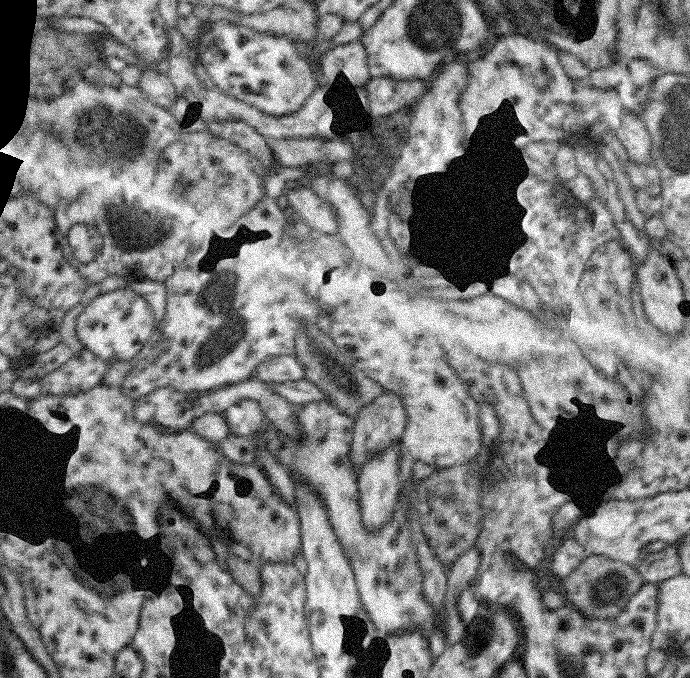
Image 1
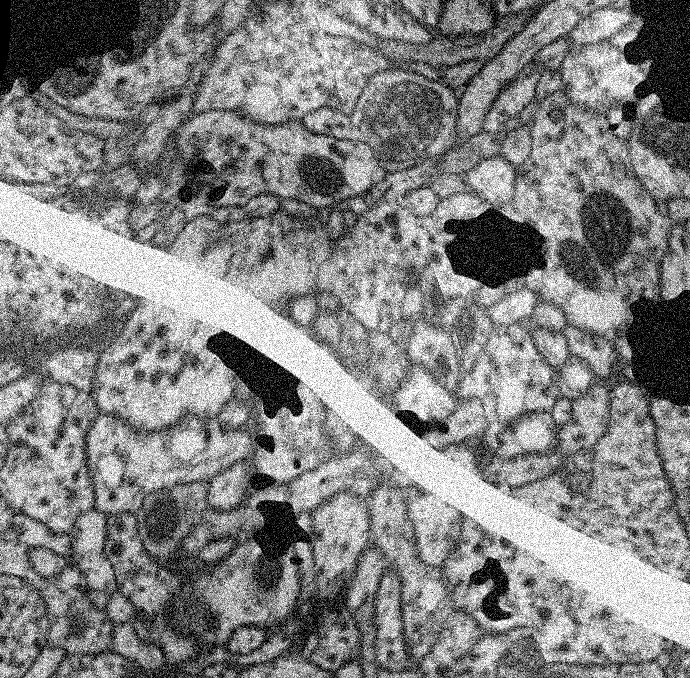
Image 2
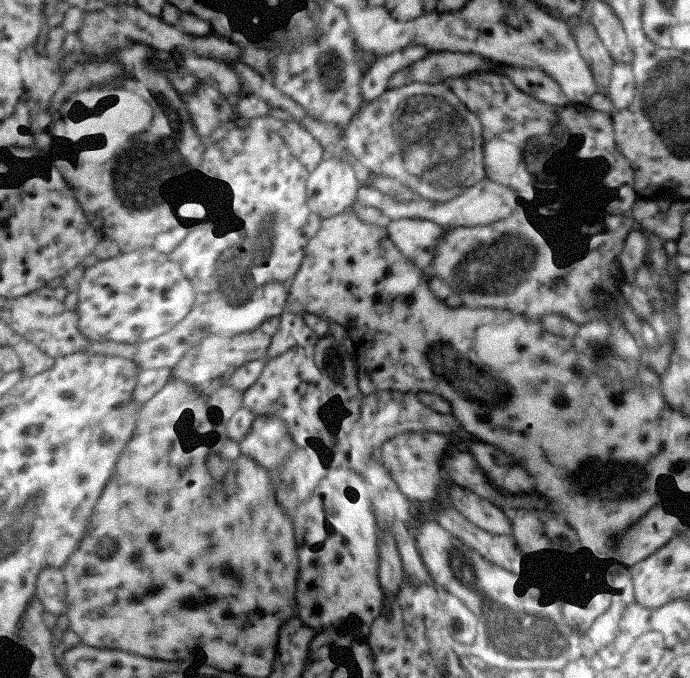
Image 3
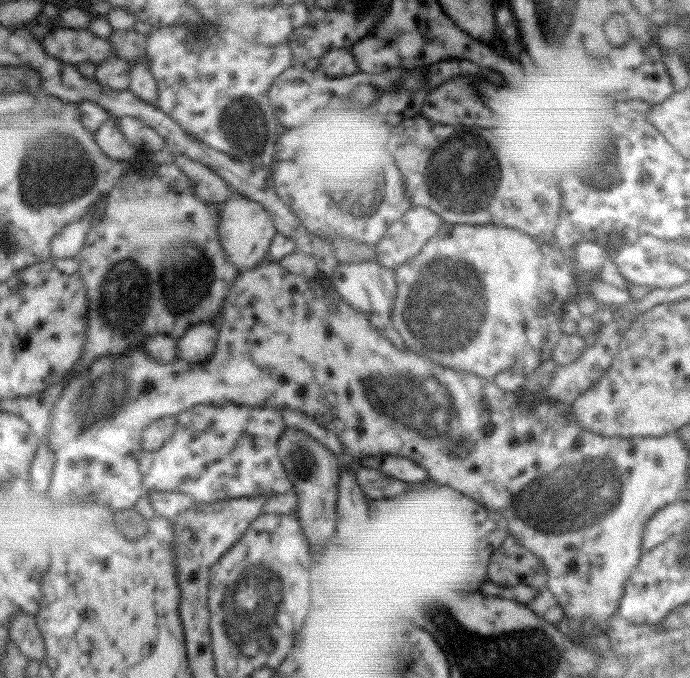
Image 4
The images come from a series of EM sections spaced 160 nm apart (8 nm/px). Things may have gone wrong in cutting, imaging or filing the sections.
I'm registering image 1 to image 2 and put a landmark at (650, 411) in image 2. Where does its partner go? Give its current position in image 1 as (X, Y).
(137, 458)

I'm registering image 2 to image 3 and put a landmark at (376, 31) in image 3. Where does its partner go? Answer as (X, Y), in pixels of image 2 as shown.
(467, 32)

